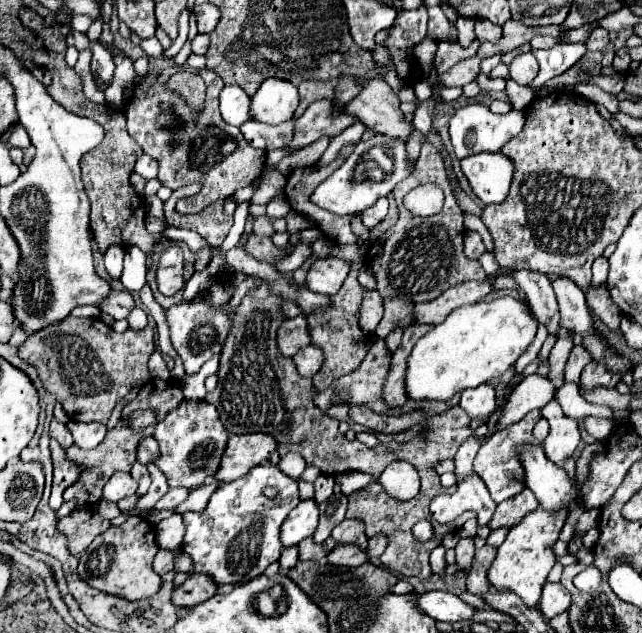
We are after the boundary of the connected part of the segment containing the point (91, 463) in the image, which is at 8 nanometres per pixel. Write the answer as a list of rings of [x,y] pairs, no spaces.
[[[119,420],[119,424],[117,424],[113,430],[107,432],[105,440],[103,440],[97,448],[93,448],[93,450],[81,450],[81,448],[77,448],[77,446],[67,448],[67,456],[71,456],[71,460],[77,462],[77,466],[81,466],[83,478],[79,478],[79,482],[77,482],[75,486],[67,488],[67,490],[63,492],[63,498],[65,498],[65,500],[77,498],[77,500],[79,500],[79,506],[77,506],[77,508],[91,508],[91,506],[95,506],[95,502],[101,500],[101,488],[103,488],[103,484],[107,482],[107,478],[111,478],[111,474],[113,474],[115,470],[129,472],[131,466],[133,466],[135,460],[137,460],[135,454],[137,454],[139,442],[141,442],[143,438],[147,438],[147,436],[153,436],[153,432],[155,432],[155,426],[149,426],[149,428],[145,428],[145,430],[141,430],[141,432],[135,434],[135,432],[129,430],[129,426],[127,426],[125,420]]]

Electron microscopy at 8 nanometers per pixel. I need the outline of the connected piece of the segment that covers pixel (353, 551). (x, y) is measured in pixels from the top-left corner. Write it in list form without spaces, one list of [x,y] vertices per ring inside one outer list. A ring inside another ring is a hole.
[[[335,546],[327,556],[329,564],[347,566],[347,568],[357,568],[363,562],[367,562],[367,558],[369,558],[367,550],[359,550],[359,546]]]

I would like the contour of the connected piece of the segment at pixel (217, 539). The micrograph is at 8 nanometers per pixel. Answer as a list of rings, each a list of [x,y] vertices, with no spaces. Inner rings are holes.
[[[271,462],[259,464],[239,480],[219,486],[203,512],[183,514],[187,532],[181,550],[193,558],[195,572],[209,574],[217,584],[249,582],[279,558],[283,550],[279,526],[297,504],[297,480],[283,474],[277,466],[271,466]],[[265,488],[277,488],[277,498],[267,498],[263,494]]]

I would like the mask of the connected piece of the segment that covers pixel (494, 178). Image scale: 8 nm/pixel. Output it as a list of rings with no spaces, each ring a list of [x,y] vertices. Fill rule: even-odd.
[[[501,152],[467,156],[461,160],[461,170],[481,202],[497,204],[507,196],[513,176],[513,164]]]

